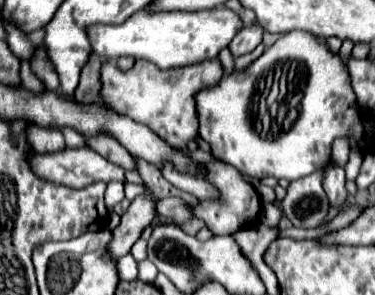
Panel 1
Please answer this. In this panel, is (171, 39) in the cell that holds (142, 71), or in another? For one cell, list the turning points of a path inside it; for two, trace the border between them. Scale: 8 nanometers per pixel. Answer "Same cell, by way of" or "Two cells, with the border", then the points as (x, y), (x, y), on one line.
Two cells, with the border (136, 61), (144, 60), (152, 62), (152, 65), (158, 66), (160, 69), (171, 69), (190, 66), (191, 64), (218, 57)

